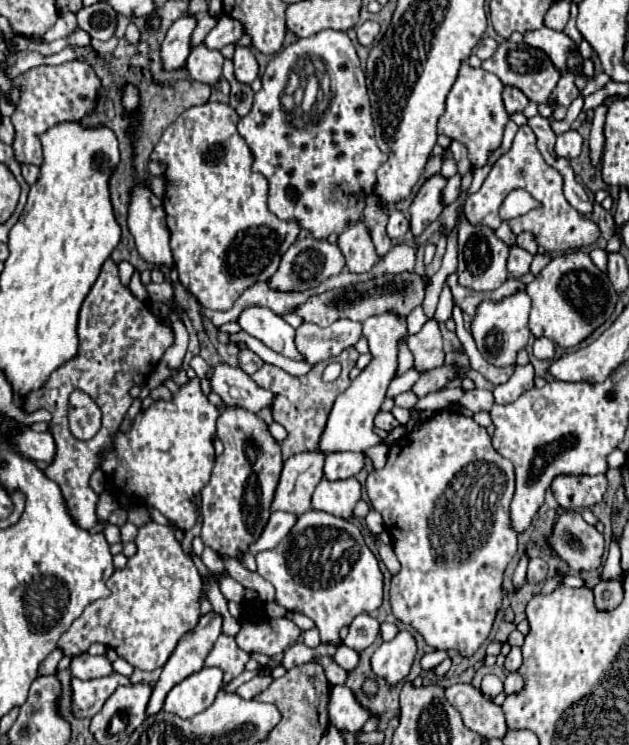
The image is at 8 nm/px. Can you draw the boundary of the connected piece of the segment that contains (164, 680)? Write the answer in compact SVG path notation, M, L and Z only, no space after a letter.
M212 610L212 612L208 612L208 614L202 614L200 620L198 620L198 624L196 624L192 630L188 630L188 632L180 638L180 642L176 644L172 656L170 656L168 662L162 666L162 674L160 674L160 678L158 678L154 690L152 690L152 696L150 696L150 702L148 702L148 708L146 708L146 714L148 714L148 716L154 716L156 712L162 710L164 698L166 698L166 694L172 690L172 686L176 686L178 682L182 682L182 680L188 678L190 674L194 674L194 672L198 672L198 670L204 668L204 660L206 660L208 652L212 650L212 646L214 646L214 642L218 640L220 634L222 634L222 616Z

